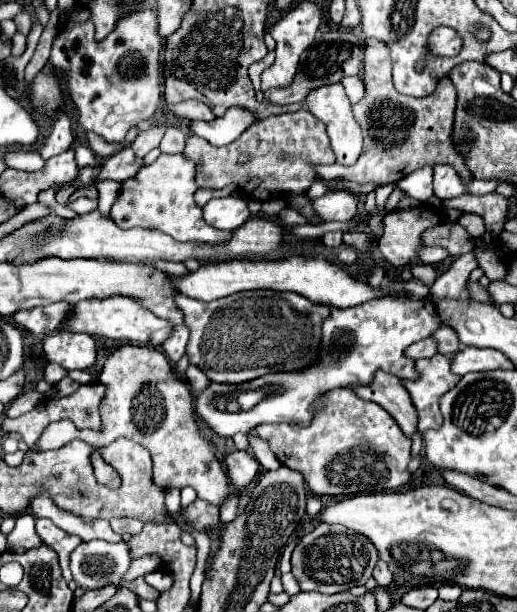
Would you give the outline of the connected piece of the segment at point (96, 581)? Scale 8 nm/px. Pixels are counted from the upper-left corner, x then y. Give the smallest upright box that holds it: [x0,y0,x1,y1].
[71,540,131,590]

